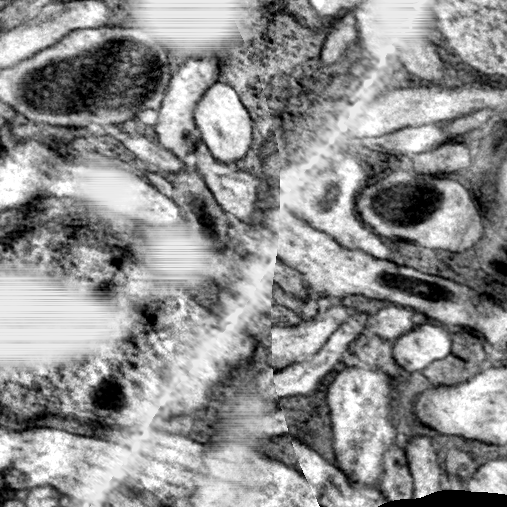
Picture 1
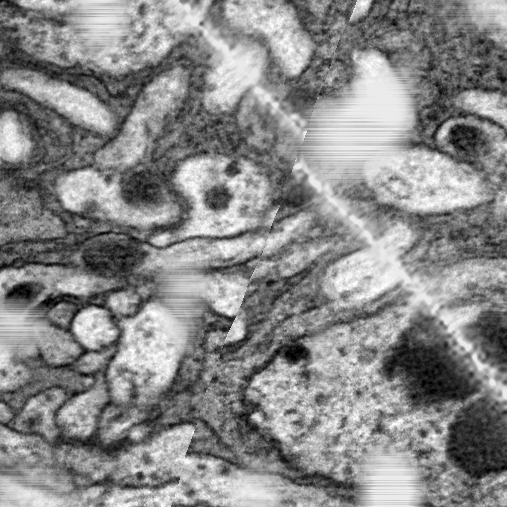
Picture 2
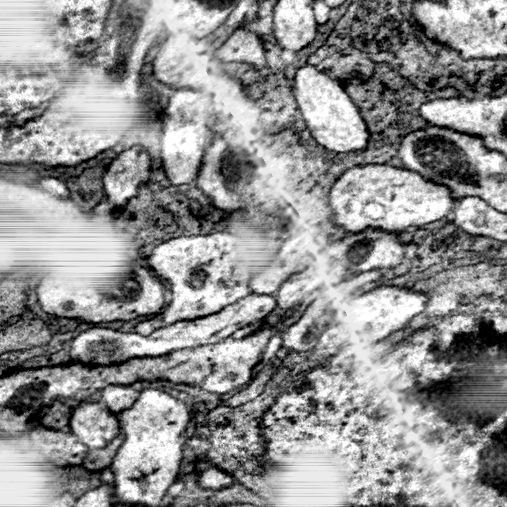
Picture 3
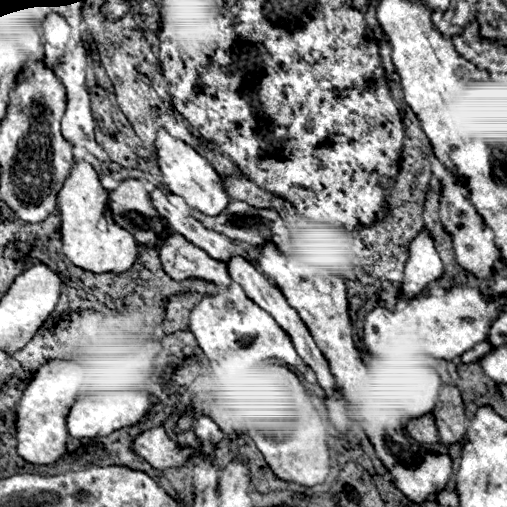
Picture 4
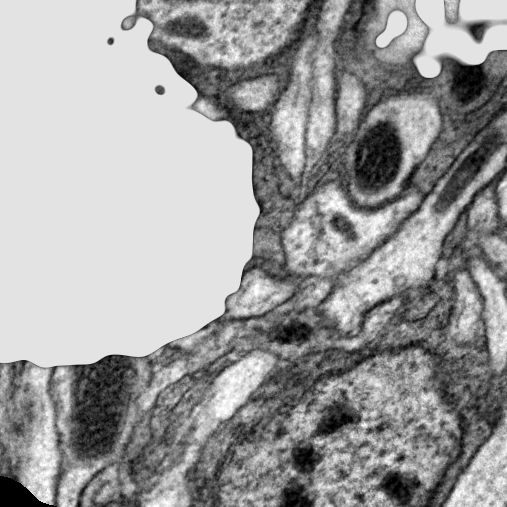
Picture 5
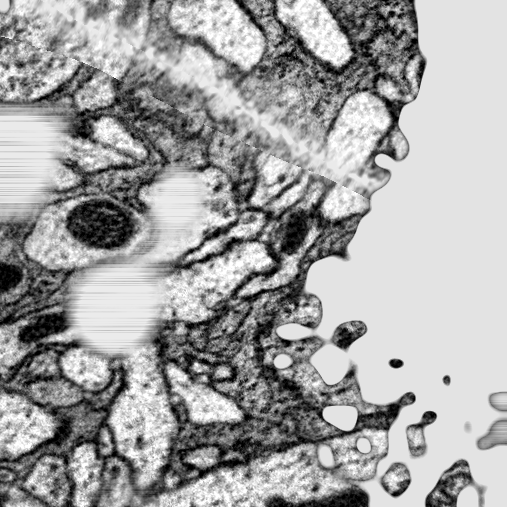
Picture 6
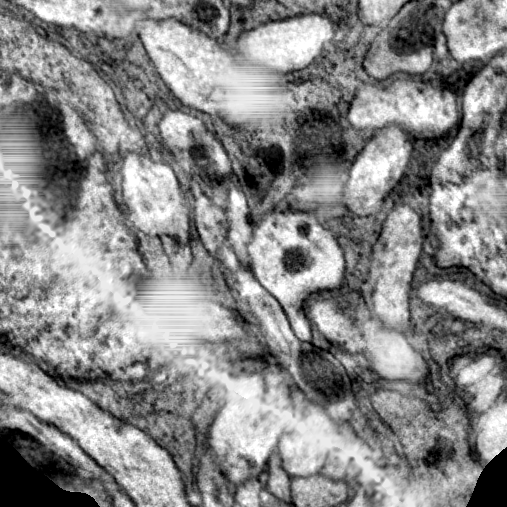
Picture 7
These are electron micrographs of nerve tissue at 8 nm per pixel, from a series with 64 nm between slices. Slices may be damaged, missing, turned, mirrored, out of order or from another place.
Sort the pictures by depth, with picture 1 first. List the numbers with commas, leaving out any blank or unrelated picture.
1, 5, 6, 4, 3, 2, 7

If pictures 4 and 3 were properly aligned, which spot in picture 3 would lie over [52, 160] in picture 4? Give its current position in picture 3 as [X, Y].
[452, 183]

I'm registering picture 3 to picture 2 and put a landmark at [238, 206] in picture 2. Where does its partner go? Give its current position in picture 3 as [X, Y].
[215, 280]

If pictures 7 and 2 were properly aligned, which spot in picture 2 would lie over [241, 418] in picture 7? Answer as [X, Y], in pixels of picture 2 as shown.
[160, 350]

